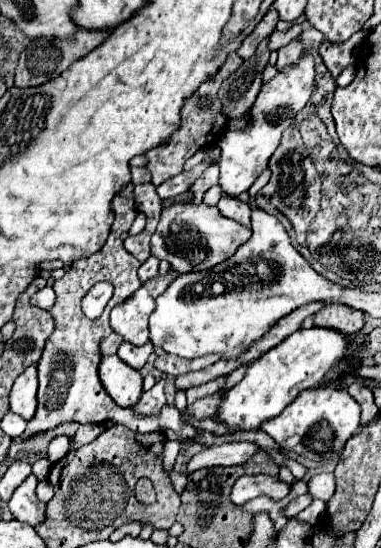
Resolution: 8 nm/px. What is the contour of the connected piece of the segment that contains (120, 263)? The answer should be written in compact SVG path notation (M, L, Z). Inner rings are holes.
M116 195L112 201L112 209L114 209L114 223L112 223L112 231L108 241L104 243L104 247L82 259L82 261L74 261L70 265L70 271L66 271L66 275L58 281L54 281L54 291L56 291L56 305L52 307L50 315L56 321L56 329L50 335L50 339L46 341L46 347L42 351L42 357L38 361L38 379L40 379L40 387L38 387L38 409L34 413L34 417L28 421L26 431L22 433L22 439L30 439L38 433L44 433L48 429L54 429L62 423L104 423L104 421L114 421L120 425L126 425L132 431L138 433L152 433L152 431L162 431L164 427L172 427L174 431L180 431L184 427L180 413L172 407L172 405L164 405L158 413L150 413L150 415L138 415L134 409L122 409L118 407L112 397L104 391L100 379L98 379L98 363L100 363L100 351L98 345L100 341L112 333L112 327L108 323L108 315L110 313L102 313L98 319L88 319L84 317L82 309L80 309L80 301L86 295L86 291L98 283L98 281L108 281L114 285L114 297L108 303L108 311L126 301L142 283L138 281L138 267L140 261L136 257L132 257L124 245L122 245L122 233L130 229L130 225L136 219L136 205L130 199L124 199L122 195Z

